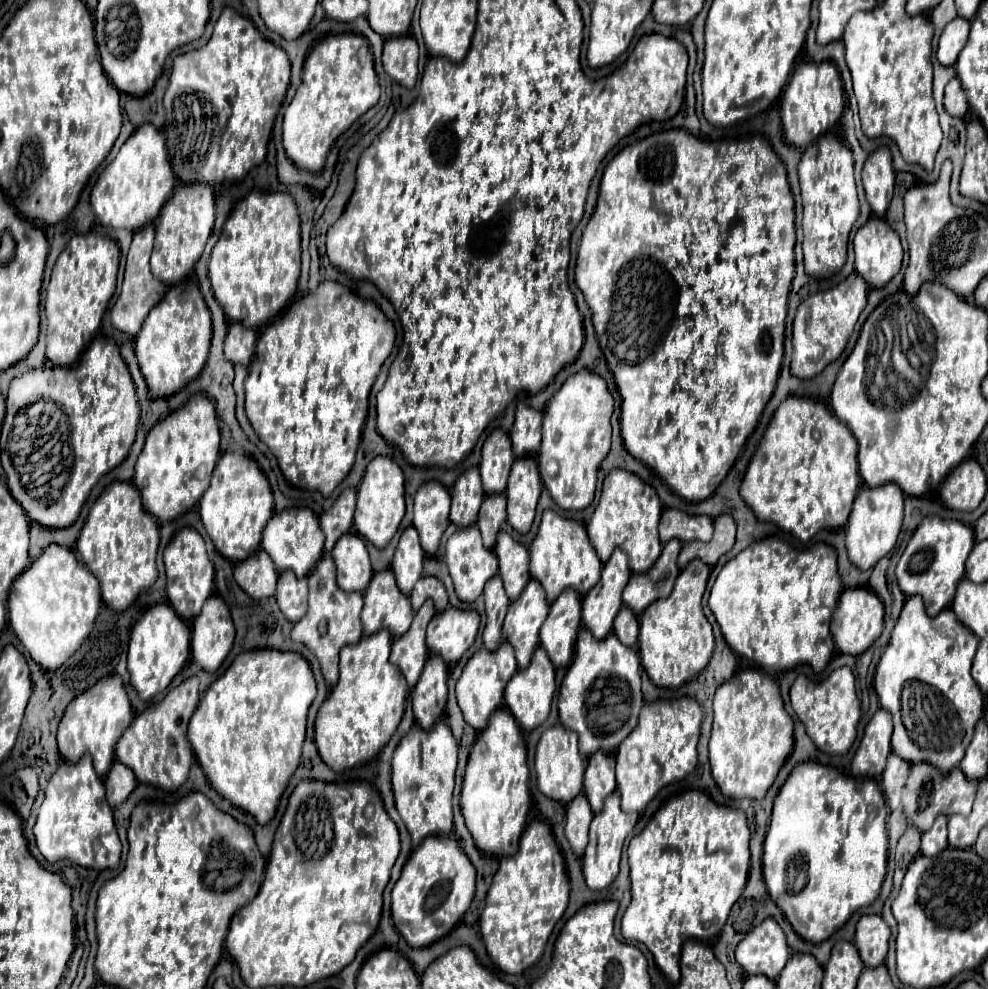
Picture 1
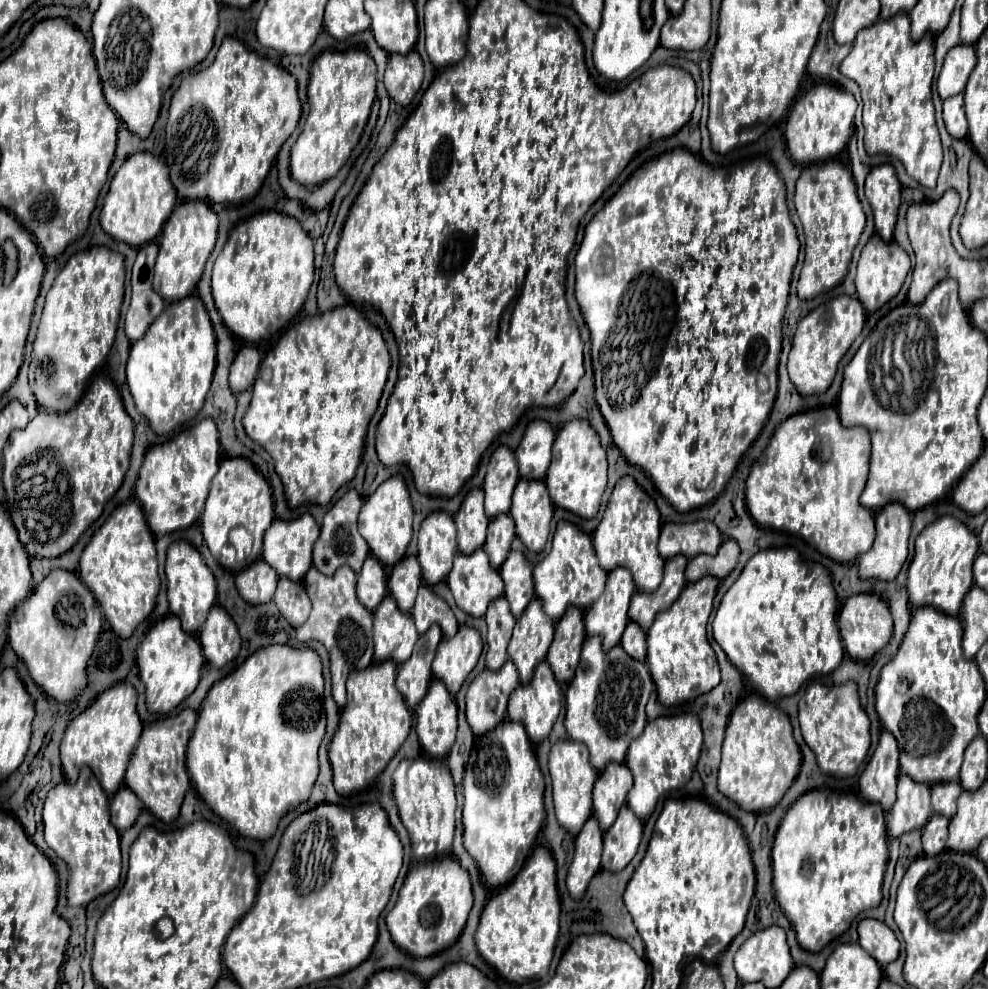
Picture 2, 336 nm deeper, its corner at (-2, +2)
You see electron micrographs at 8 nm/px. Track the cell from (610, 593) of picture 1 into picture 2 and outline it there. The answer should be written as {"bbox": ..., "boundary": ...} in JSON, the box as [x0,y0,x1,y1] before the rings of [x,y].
{"bbox":[585,568,635,650],"boundary":[[[615,568],[609,572],[605,592],[591,604],[585,616],[587,636],[601,636],[605,650],[611,650],[621,640],[621,634],[629,622],[627,608],[633,592],[635,584],[629,570]]]}

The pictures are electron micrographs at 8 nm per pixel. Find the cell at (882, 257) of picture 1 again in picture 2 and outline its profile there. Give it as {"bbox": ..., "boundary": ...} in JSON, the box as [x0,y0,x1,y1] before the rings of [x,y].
{"bbox":[855,234,911,312],"boundary":[[[873,234],[871,240],[865,244],[859,264],[857,264],[857,276],[855,276],[855,286],[857,286],[857,298],[859,302],[869,310],[875,312],[879,310],[885,302],[889,302],[903,286],[905,276],[911,268],[909,254],[895,242],[885,242],[879,234]]]}

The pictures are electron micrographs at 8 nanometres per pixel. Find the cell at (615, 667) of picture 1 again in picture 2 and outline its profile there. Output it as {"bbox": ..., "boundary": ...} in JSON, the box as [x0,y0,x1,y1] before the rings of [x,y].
{"bbox":[565,636,655,770],"boundary":[[[597,636],[585,640],[579,666],[565,692],[565,728],[571,740],[589,748],[589,760],[597,770],[603,770],[607,762],[623,762],[631,740],[643,734],[647,722],[645,704],[653,688],[655,684],[645,662],[631,658],[621,646],[605,652]]]}

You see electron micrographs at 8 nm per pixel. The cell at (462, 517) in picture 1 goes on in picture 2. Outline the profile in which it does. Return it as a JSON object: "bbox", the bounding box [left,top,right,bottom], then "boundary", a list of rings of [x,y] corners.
{"bbox":[455,488,489,554],"boundary":[[[473,488],[465,496],[459,512],[455,514],[455,524],[457,524],[459,550],[463,554],[469,554],[469,550],[483,546],[489,518],[483,512],[483,490],[481,488]]]}

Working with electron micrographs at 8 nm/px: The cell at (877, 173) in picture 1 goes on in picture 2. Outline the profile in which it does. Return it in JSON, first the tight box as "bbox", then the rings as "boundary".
{"bbox":[865,164,901,240],"boundary":[[[891,164],[875,166],[869,172],[865,182],[865,196],[873,208],[877,234],[883,240],[891,240],[901,202],[901,184]]]}

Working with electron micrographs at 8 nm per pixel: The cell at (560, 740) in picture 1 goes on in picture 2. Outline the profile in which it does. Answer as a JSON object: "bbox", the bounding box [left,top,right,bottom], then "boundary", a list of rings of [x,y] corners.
{"bbox":[549,742,597,834],"boundary":[[[555,742],[549,752],[549,774],[553,780],[553,804],[557,820],[571,834],[577,834],[577,830],[581,830],[581,826],[585,824],[585,818],[589,818],[591,814],[591,792],[597,780],[597,770],[593,770],[589,762],[589,752],[585,750],[585,746],[581,746],[581,742]]]}

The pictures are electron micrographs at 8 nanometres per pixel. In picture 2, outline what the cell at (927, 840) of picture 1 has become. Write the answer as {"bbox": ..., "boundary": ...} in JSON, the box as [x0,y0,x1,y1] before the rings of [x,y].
{"bbox":[923,814,949,856],"boundary":[[[933,814],[929,818],[929,822],[923,828],[923,852],[925,854],[933,856],[933,854],[939,854],[941,850],[945,850],[947,826],[949,826],[949,818],[945,818],[941,814]]]}

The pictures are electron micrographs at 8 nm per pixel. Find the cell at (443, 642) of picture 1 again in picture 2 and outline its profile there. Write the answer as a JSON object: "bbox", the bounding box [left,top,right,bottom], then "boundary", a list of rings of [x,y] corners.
{"bbox":[433,626,483,696],"boundary":[[[459,626],[457,634],[453,638],[443,638],[439,642],[437,656],[433,660],[433,676],[441,678],[447,684],[447,690],[455,696],[459,692],[463,680],[467,678],[467,674],[475,668],[481,650],[483,650],[483,642],[481,642],[479,632],[475,628],[471,628],[471,626]]]}

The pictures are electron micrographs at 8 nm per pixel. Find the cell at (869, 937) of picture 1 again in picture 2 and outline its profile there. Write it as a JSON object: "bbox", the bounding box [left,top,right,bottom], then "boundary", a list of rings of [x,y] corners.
{"bbox":[859,918,899,966],"boundary":[[[865,918],[859,922],[859,944],[883,966],[891,964],[899,956],[899,940],[881,920]]]}

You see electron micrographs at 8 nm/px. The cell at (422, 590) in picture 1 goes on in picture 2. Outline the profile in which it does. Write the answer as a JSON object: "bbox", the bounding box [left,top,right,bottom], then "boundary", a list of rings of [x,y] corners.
{"bbox":[411,586,459,638],"boundary":[[[423,586],[419,588],[417,602],[413,606],[411,616],[415,620],[415,626],[417,626],[419,634],[429,630],[431,624],[439,624],[443,634],[447,638],[451,638],[459,628],[449,604],[441,596],[437,596],[435,592],[431,592],[429,588],[423,588]]]}

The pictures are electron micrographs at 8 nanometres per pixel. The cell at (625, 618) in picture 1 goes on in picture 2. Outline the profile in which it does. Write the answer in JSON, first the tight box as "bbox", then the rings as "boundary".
{"bbox":[621,622,645,660],"boundary":[[[637,622],[627,624],[621,638],[621,646],[629,656],[645,660],[645,632],[641,630],[641,626],[637,626]]]}

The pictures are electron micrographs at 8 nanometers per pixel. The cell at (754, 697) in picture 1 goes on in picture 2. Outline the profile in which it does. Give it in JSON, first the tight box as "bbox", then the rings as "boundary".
{"bbox":[719,694,801,812],"boundary":[[[759,694],[741,700],[727,722],[723,758],[719,766],[719,792],[747,812],[767,812],[773,808],[801,768],[801,752],[793,740],[789,716]]]}

